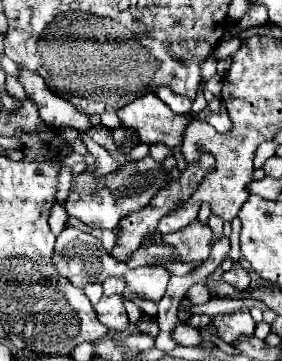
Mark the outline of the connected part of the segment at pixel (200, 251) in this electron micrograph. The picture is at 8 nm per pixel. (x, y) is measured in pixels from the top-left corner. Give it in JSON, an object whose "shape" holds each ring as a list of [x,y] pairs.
{"shape":[[[194,220],[192,224],[188,224],[186,228],[172,232],[172,234],[164,234],[162,240],[172,244],[178,252],[178,258],[182,262],[204,262],[210,254],[212,248],[212,230],[206,224],[200,224],[198,220]]]}

